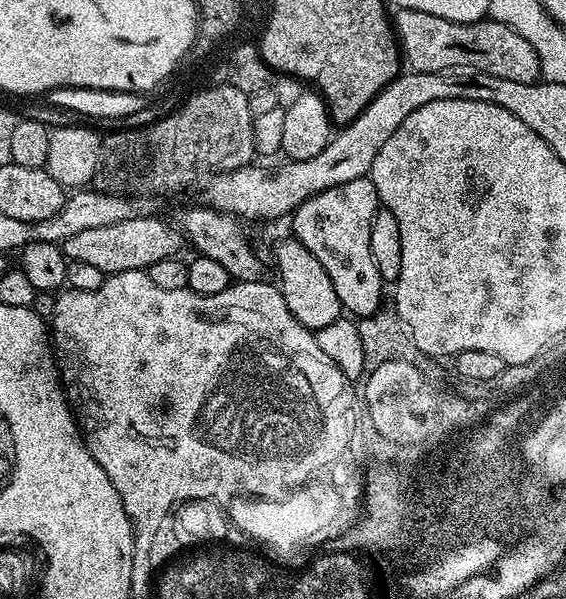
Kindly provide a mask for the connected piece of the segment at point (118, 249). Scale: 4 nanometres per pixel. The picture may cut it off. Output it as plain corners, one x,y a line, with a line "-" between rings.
136,215
132,219
124,219
120,223
112,223
108,227
95,227
89,231
80,231
67,241
61,242
62,254
67,262
89,263
92,267
100,267
104,274
132,271
152,267
160,259
172,259
181,254
184,246
184,234
181,228
168,225
156,217

